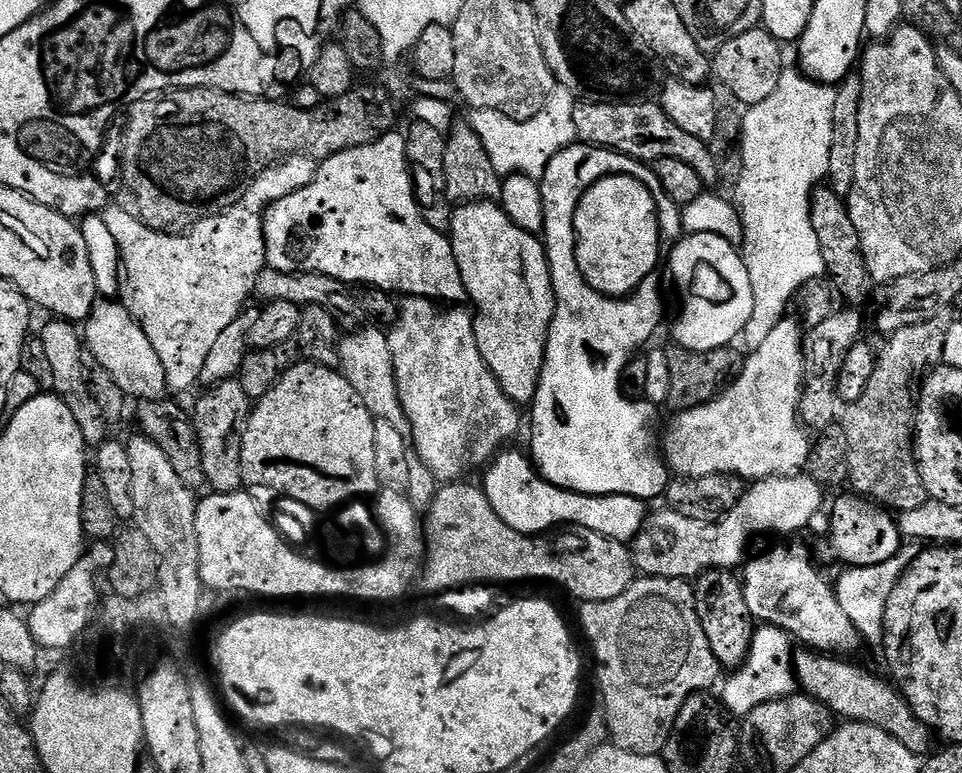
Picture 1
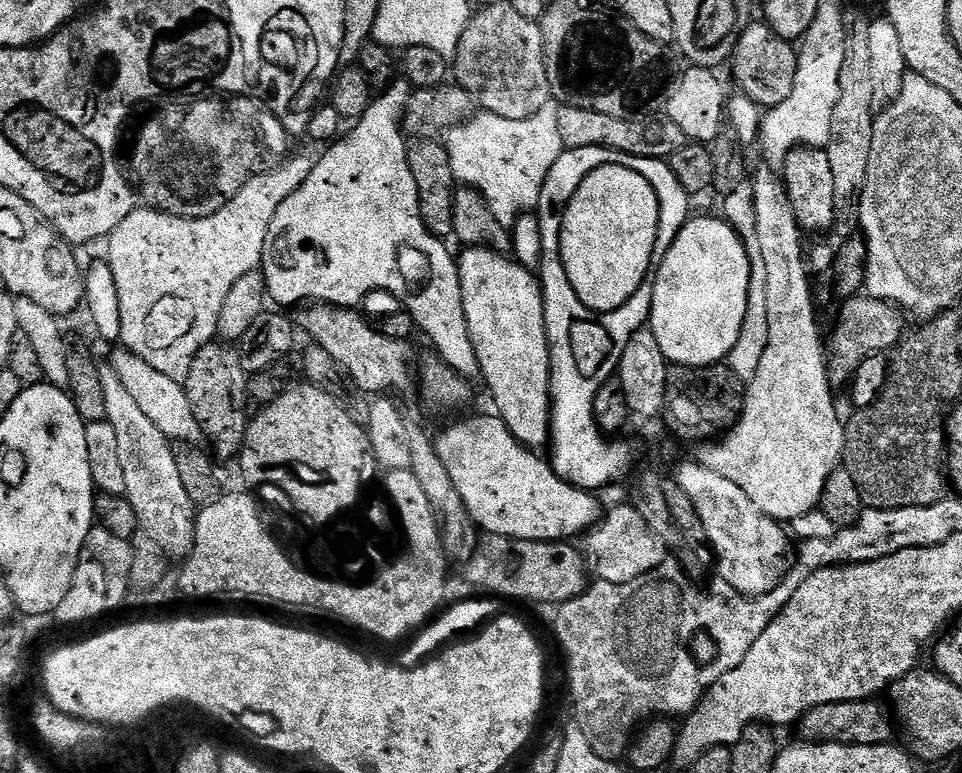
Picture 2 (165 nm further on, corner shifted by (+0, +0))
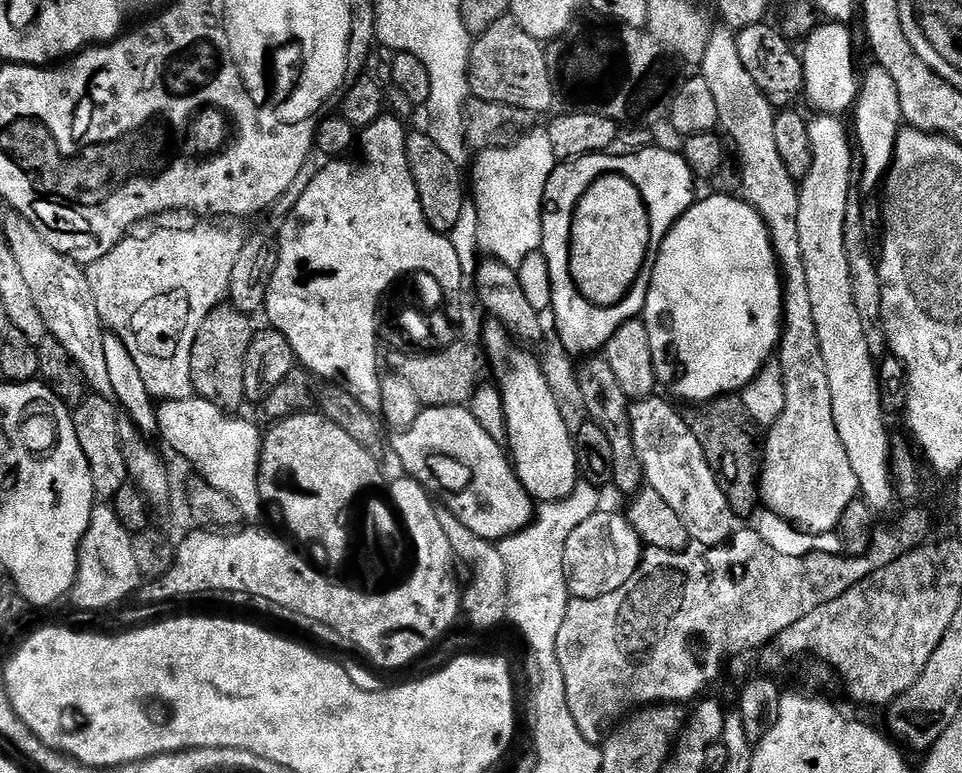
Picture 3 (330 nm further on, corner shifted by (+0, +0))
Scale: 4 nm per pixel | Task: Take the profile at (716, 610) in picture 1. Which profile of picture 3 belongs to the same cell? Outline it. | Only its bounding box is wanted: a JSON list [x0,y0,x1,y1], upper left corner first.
[576,354,645,494]

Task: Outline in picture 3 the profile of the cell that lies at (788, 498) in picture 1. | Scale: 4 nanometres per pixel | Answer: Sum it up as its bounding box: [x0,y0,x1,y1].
[564,510,646,600]

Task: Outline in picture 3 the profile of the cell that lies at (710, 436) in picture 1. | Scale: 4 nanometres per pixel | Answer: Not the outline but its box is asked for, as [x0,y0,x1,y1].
[702,26,860,534]

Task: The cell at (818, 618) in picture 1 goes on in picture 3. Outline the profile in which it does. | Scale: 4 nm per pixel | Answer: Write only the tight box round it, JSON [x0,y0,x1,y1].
[631,395,740,546]

